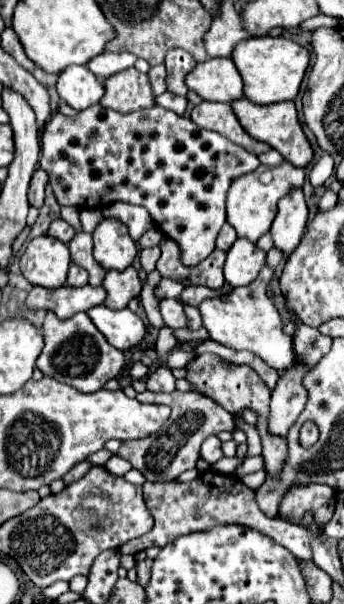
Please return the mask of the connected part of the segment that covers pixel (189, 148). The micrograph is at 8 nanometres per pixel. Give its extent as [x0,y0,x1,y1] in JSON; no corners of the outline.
[39,105,259,267]

